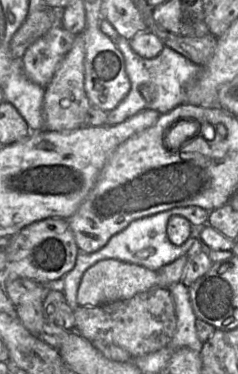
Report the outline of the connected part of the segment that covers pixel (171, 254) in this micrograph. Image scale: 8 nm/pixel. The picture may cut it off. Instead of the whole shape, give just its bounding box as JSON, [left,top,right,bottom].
[59,206,209,312]

